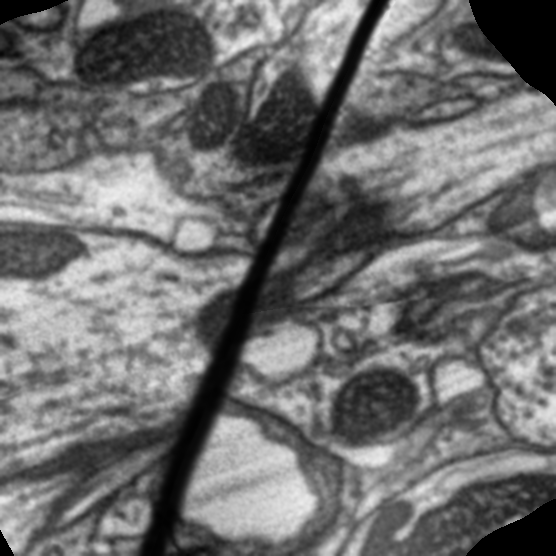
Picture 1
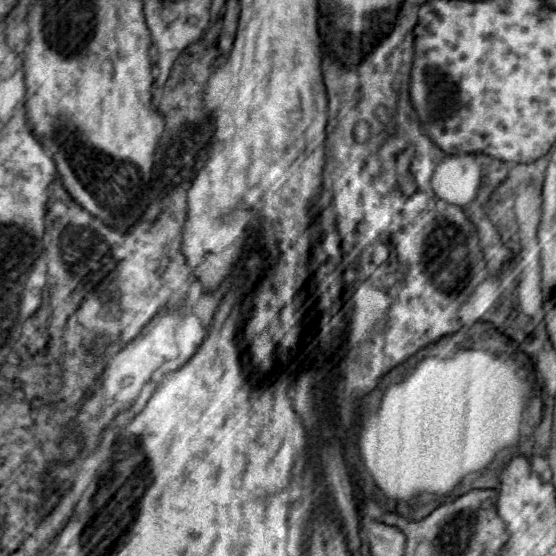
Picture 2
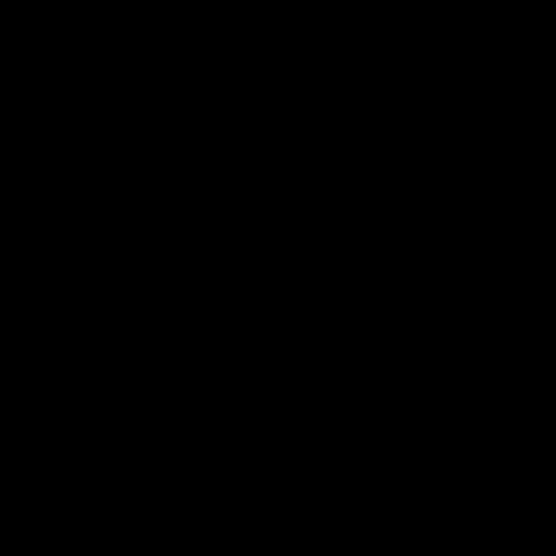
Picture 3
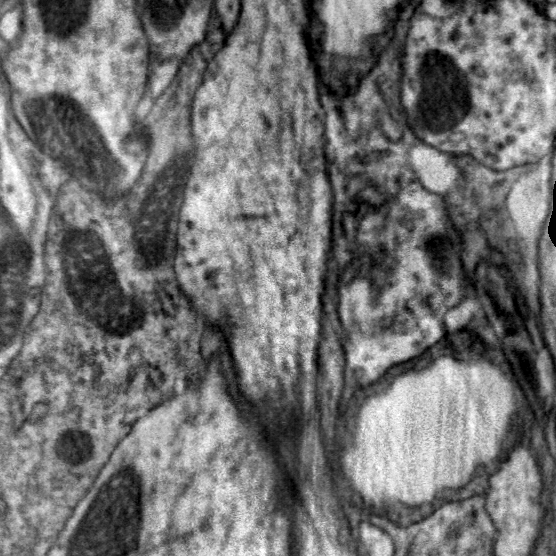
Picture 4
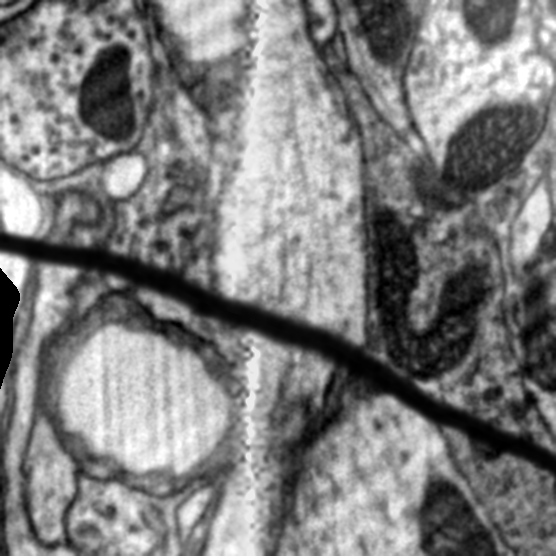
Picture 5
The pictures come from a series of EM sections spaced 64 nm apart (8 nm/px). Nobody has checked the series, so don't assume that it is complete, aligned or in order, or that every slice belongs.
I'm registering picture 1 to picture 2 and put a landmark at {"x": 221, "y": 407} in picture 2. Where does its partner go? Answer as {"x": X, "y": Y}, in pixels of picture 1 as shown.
{"x": 142, "y": 308}

